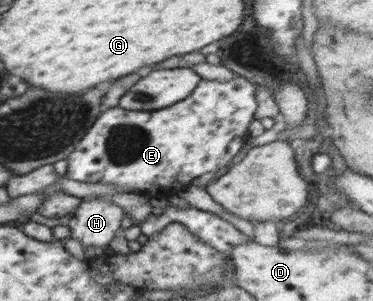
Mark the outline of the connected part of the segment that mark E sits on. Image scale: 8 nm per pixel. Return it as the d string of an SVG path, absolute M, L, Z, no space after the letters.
M236 75L231 81L207 81L202 79L199 86L191 92L185 99L178 101L176 104L164 107L163 109L157 109L155 111L125 111L125 109L109 109L109 111L102 111L99 117L87 130L87 133L79 140L79 143L74 147L73 153L69 154L66 159L68 161L68 168L65 173L71 180L87 182L87 183L99 183L112 185L114 188L121 188L123 191L141 191L142 194L148 197L156 196L162 197L172 194L185 186L189 186L191 181L196 177L201 177L209 171L214 171L221 174L227 165L231 165L231 160L239 151L241 151L242 145L249 136L249 125L254 119L254 113L256 112L258 103L256 100L255 85L250 83L247 78Z

